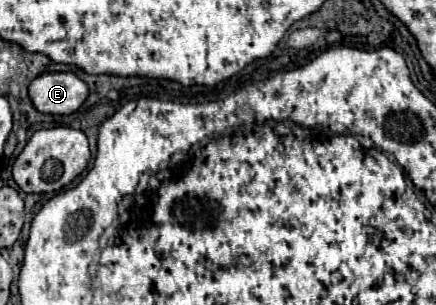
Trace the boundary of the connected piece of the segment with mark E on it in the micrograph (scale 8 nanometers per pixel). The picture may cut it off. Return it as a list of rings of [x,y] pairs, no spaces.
[[[44,73],[30,87],[30,99],[40,113],[70,115],[88,97],[88,87],[74,73]]]

